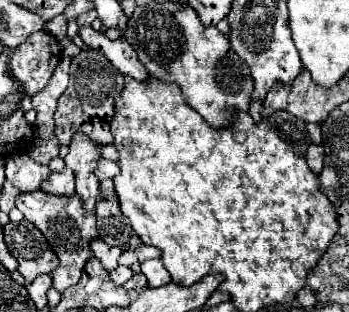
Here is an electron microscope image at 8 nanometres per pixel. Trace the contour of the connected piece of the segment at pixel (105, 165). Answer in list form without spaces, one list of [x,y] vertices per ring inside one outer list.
[[[102,159],[102,161],[100,161],[100,167],[96,169],[96,177],[98,177],[98,181],[104,181],[104,179],[112,179],[114,175],[118,175],[118,163]]]

